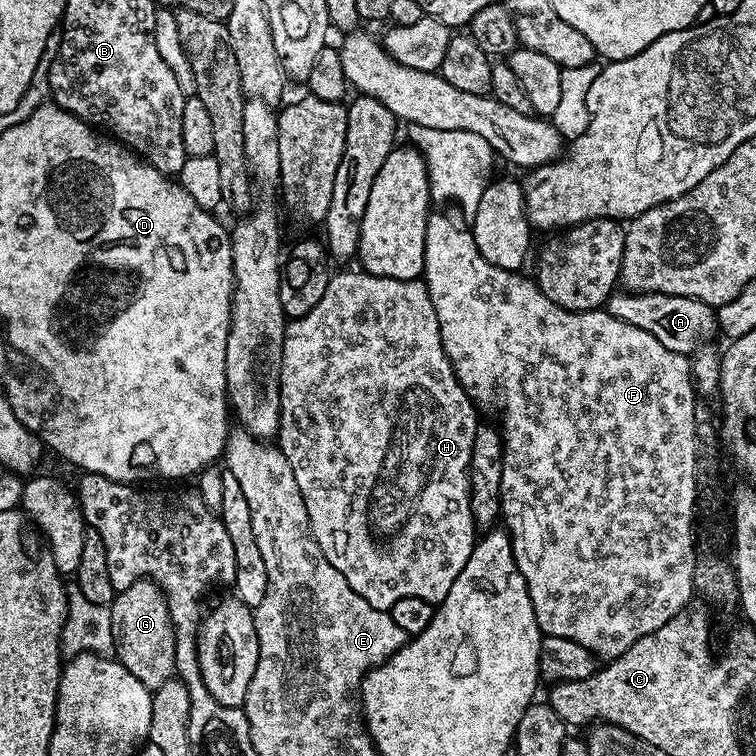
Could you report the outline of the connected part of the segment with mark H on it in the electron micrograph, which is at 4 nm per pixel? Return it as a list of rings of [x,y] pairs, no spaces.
[[[363,270],[355,271],[337,271],[326,286],[326,294],[322,294],[321,300],[318,301],[318,306],[314,306],[314,310],[310,310],[310,314],[306,314],[297,320],[288,320],[284,325],[284,357],[282,358],[282,374],[280,375],[278,447],[283,452],[286,462],[290,462],[290,470],[294,470],[294,482],[298,482],[298,490],[302,490],[302,502],[306,502],[306,514],[310,518],[312,537],[318,542],[318,546],[322,550],[322,554],[330,562],[330,566],[334,566],[334,570],[338,570],[338,574],[342,574],[342,578],[346,578],[346,582],[350,582],[352,589],[362,598],[366,598],[366,602],[370,602],[370,606],[375,608],[391,610],[394,602],[398,602],[398,598],[422,598],[435,606],[443,602],[446,594],[450,594],[450,586],[454,586],[454,578],[458,578],[458,574],[462,574],[462,566],[466,566],[466,562],[472,553],[472,548],[478,539],[478,529],[470,510],[470,478],[468,477],[470,450],[474,446],[474,434],[478,427],[478,419],[476,420],[478,409],[466,394],[464,387],[458,382],[458,378],[452,369],[452,363],[448,361],[448,355],[442,346],[438,314],[434,310],[434,302],[430,302],[428,287],[425,286],[423,279],[399,280],[398,278],[382,278],[381,276],[371,276]]]

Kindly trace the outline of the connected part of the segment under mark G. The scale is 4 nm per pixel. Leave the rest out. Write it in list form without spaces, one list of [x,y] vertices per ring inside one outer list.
[[[139,580],[126,590],[116,593],[110,607],[110,626],[114,634],[115,659],[120,661],[142,686],[154,690],[162,686],[162,682],[173,679],[176,674],[176,632],[172,629],[172,619],[164,591],[153,580]]]

